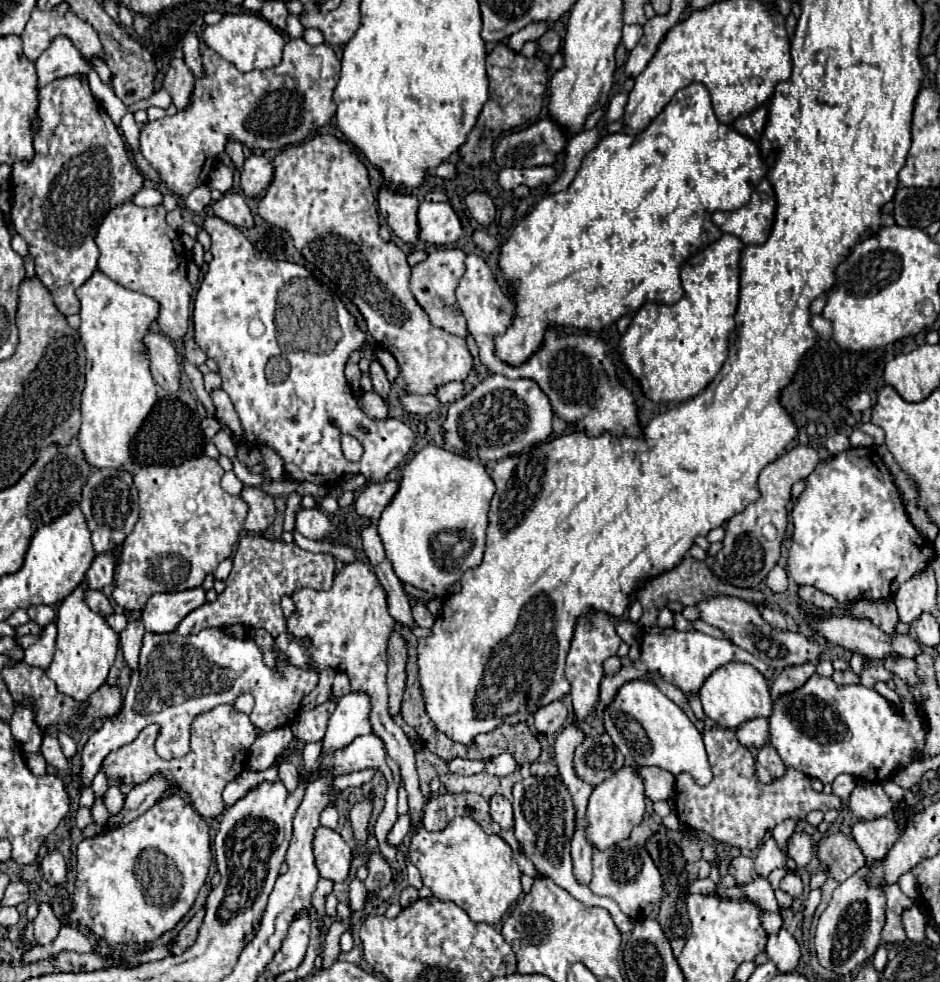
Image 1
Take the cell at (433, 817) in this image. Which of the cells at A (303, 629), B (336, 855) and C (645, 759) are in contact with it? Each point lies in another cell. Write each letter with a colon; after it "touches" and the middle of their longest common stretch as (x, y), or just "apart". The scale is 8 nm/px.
A: touches (421, 813)
B: apart
C: apart

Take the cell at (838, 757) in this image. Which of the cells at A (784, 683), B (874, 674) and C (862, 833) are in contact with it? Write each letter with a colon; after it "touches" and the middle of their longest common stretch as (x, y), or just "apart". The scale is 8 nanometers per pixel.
A: touches (794, 689)
B: touches (866, 685)
C: apart

